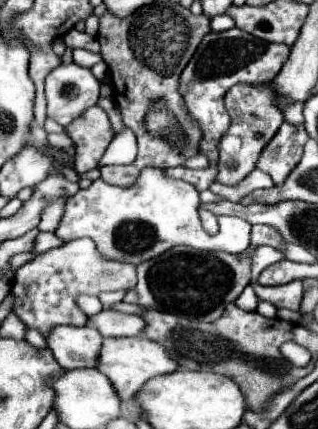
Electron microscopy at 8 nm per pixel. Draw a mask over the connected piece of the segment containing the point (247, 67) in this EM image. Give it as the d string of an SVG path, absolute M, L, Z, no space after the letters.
M241 29L209 33L201 41L201 45L195 51L193 59L189 61L189 65L183 69L179 91L185 99L185 105L187 105L191 117L199 123L199 127L205 135L205 139L201 139L201 151L211 157L211 167L207 167L207 169L190 169L183 166L169 168L166 170L166 175L195 185L197 191L209 189L211 181L217 175L217 143L229 127L229 115L227 115L225 103L223 103L225 93L237 83L271 81L279 73L279 69L285 65L287 57L289 57L287 45L259 41L257 37L251 37L249 33L243 33Z

